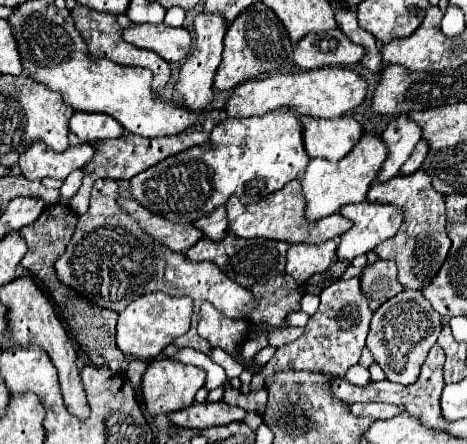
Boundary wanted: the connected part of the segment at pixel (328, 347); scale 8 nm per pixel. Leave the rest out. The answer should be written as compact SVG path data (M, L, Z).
M359 278L337 280L331 286L323 288L319 298L321 298L321 306L319 306L317 314L313 314L309 318L309 324L305 326L303 336L287 346L277 348L277 352L263 366L263 370L257 376L253 376L253 380L251 380L253 390L263 388L265 380L269 376L283 372L283 370L297 370L297 372L305 370L305 372L329 374L333 378L343 378L347 368L351 368L353 364L359 362L367 332L369 332L369 320L373 316L365 296L361 294Z

